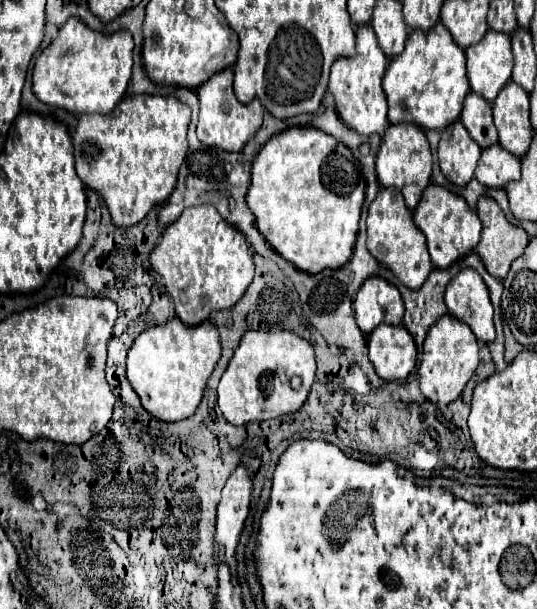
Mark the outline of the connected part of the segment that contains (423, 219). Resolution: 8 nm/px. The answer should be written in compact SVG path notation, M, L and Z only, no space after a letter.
M429 184L425 188L419 206L413 210L413 220L415 220L415 226L427 238L427 248L429 248L435 268L447 268L455 260L471 254L481 238L479 216L465 204L465 200L461 200L461 196L437 184Z

